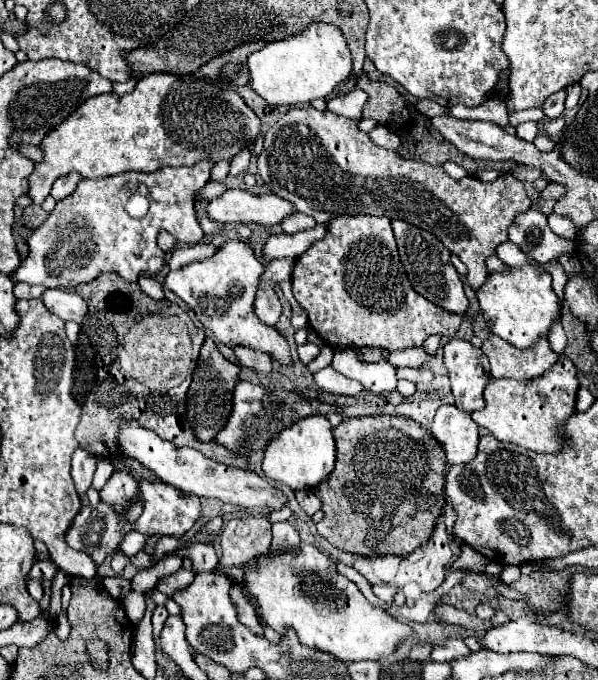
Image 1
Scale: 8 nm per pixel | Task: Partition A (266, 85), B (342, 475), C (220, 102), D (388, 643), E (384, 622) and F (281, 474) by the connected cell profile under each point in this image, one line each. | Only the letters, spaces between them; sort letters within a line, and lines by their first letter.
A
B
C
D E
F

